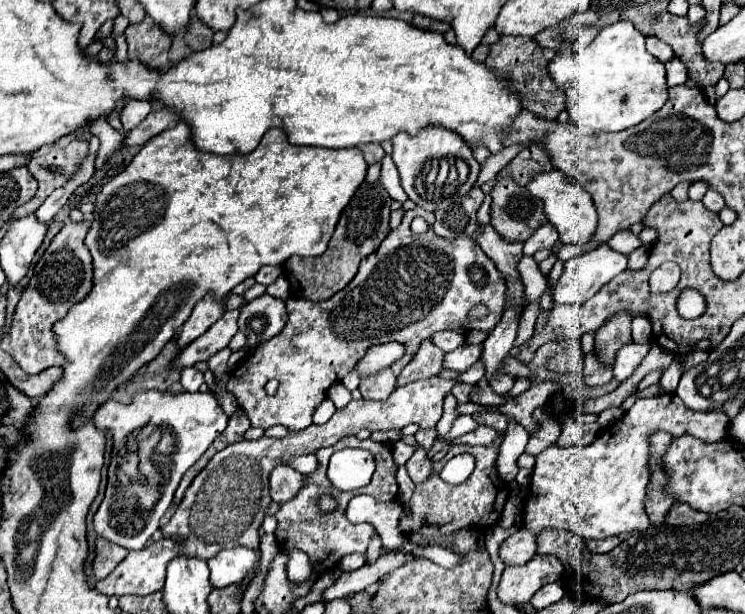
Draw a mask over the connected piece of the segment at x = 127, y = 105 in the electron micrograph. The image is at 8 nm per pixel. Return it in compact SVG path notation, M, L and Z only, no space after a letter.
M124 101L124 109L120 111L120 121L122 121L122 129L128 133L130 129L134 129L152 109L150 101Z

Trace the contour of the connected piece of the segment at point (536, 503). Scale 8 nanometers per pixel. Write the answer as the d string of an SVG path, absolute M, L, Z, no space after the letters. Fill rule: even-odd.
M676 393L638 399L624 417L602 429L600 437L586 447L548 447L536 457L534 487L530 479L522 525L534 533L546 527L568 529L582 541L628 535L650 527L646 517L646 493L650 483L650 437L666 431L672 437L692 435L706 443L720 441L728 417L724 413L698 413L688 409Z

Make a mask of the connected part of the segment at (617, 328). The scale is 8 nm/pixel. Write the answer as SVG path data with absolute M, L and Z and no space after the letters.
M616 313L614 317L610 317L610 321L606 321L606 325L602 329L598 329L594 353L596 353L600 363L604 363L606 367L612 367L616 353L624 345L630 345L630 343L632 343L630 315L628 313Z

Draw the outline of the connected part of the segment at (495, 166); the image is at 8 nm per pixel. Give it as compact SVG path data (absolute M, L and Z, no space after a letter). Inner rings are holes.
M510 145L510 147L502 149L498 155L492 155L492 157L482 165L480 177L478 177L476 185L482 185L482 183L486 183L486 181L492 181L494 175L496 175L496 173L498 173L498 171L500 171L512 157L516 157L518 151L524 149L524 147L526 147L526 145Z

